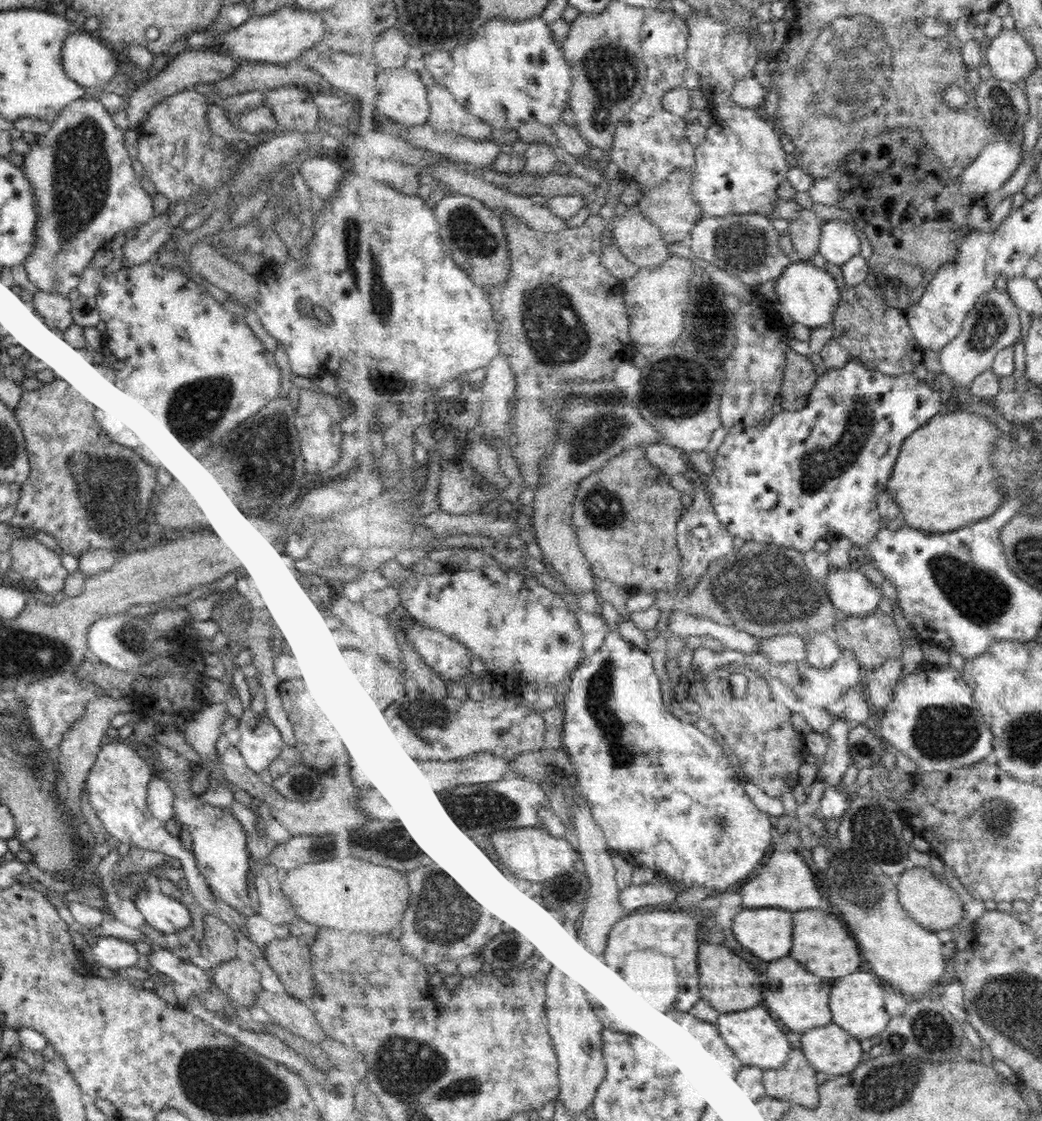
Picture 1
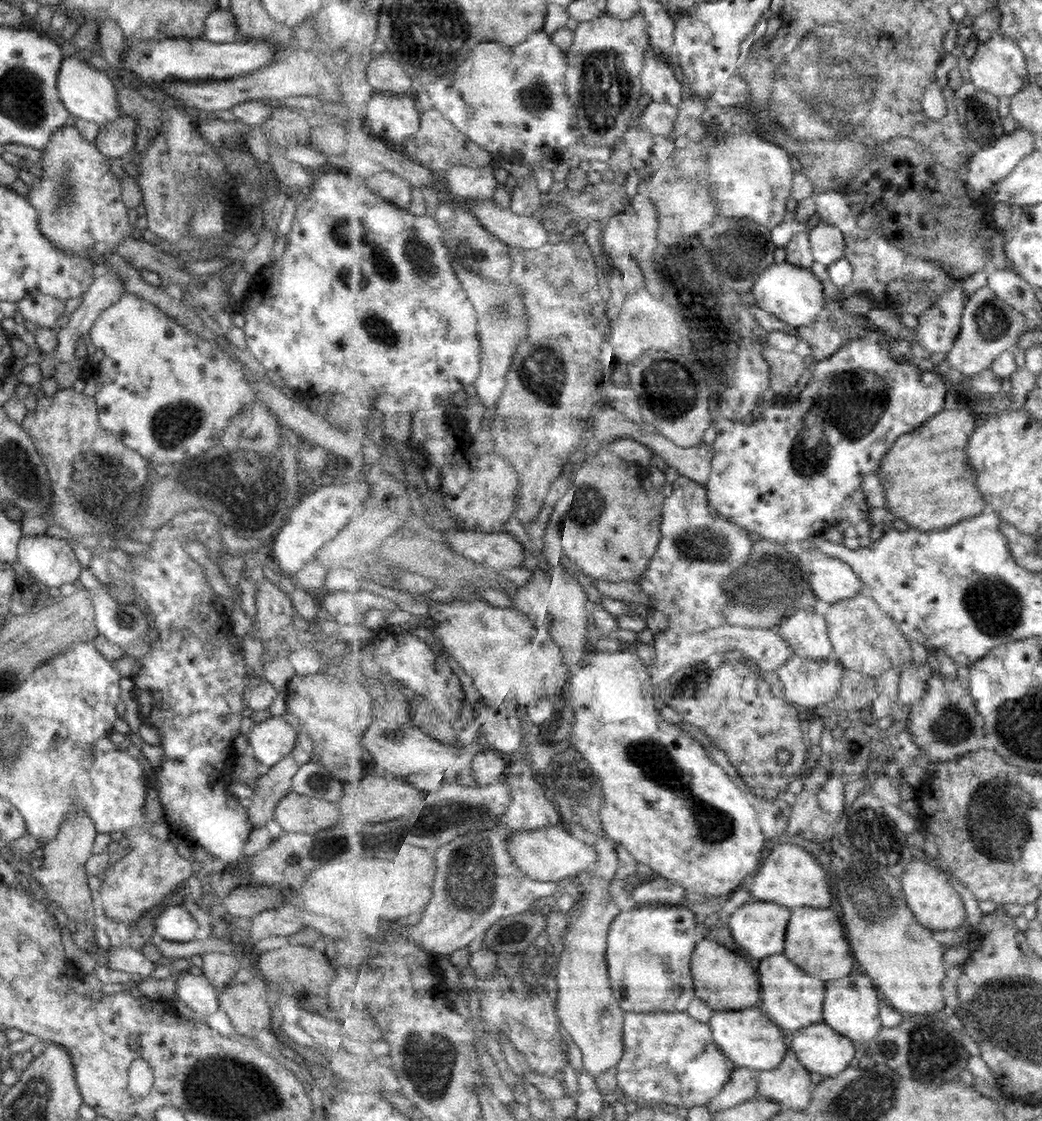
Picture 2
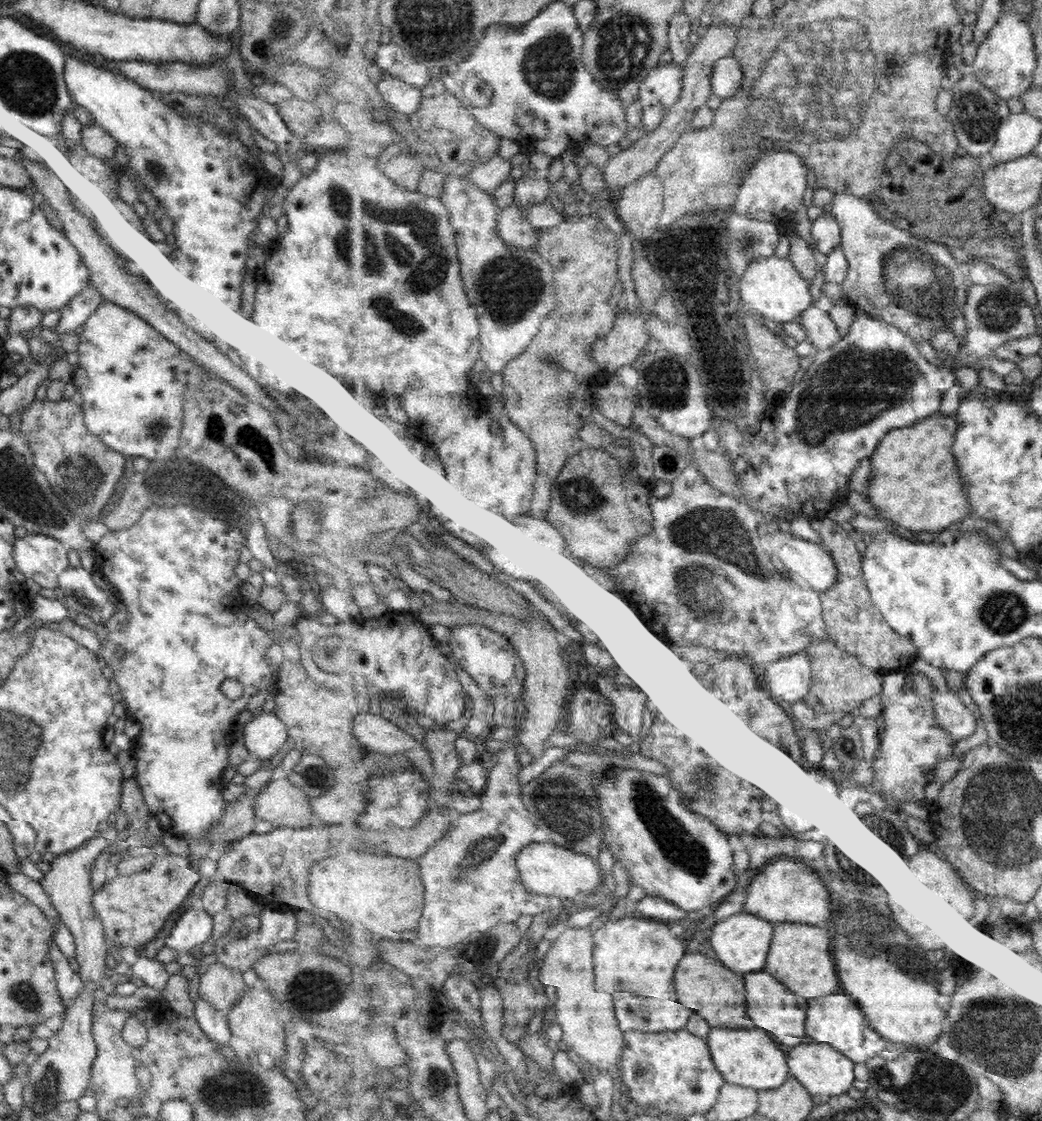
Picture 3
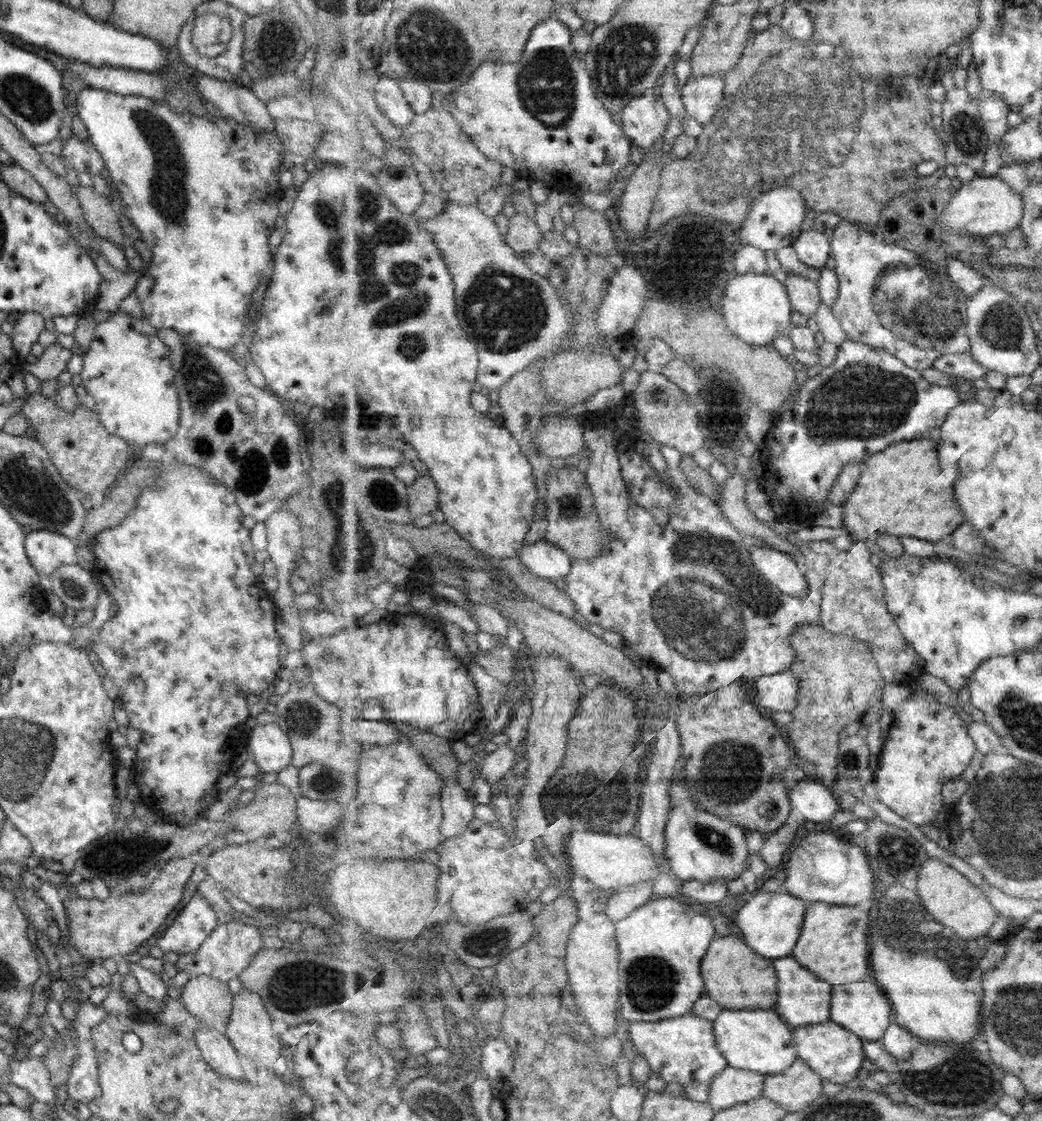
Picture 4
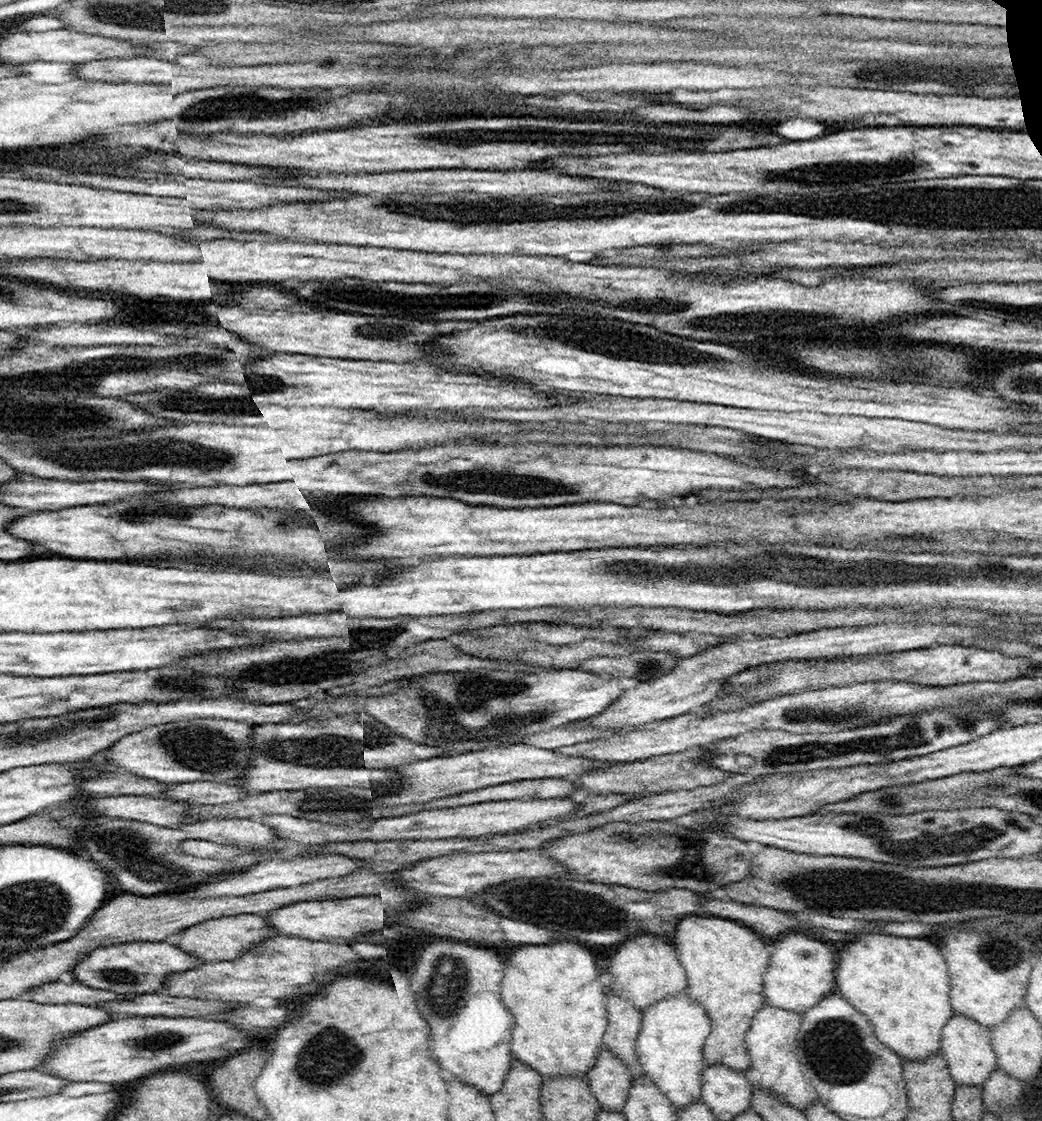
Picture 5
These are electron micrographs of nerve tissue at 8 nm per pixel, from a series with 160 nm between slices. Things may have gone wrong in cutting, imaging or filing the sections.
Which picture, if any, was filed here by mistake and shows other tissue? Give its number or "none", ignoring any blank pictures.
5

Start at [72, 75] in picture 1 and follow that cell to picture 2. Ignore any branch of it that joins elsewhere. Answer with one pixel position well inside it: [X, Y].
[86, 95]

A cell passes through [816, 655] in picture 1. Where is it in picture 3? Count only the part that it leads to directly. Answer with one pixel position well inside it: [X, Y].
[703, 579]

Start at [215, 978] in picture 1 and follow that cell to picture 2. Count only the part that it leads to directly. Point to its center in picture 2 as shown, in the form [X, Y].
[245, 1004]

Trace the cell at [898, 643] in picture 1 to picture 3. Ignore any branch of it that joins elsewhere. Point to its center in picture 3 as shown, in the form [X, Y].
[854, 622]

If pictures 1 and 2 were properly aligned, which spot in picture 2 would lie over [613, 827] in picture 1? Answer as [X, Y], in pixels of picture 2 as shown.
[608, 825]

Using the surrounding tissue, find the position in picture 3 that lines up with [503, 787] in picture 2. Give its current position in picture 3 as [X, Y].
[484, 804]

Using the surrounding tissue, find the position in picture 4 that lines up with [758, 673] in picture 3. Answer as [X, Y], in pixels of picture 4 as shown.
[760, 684]

